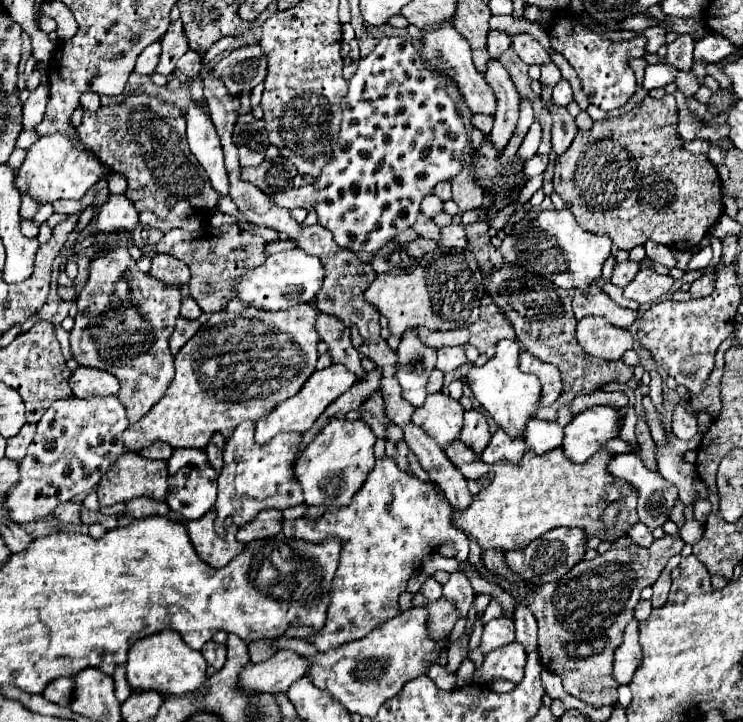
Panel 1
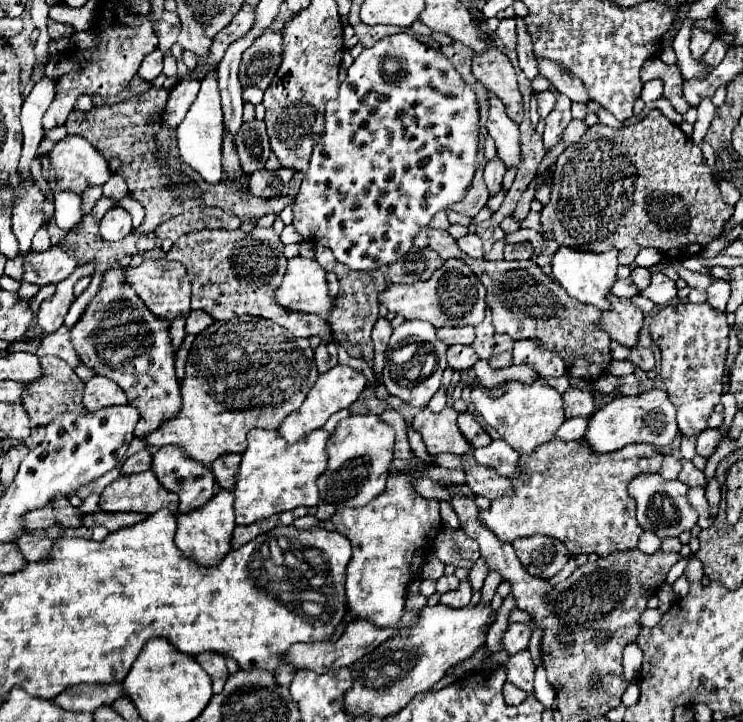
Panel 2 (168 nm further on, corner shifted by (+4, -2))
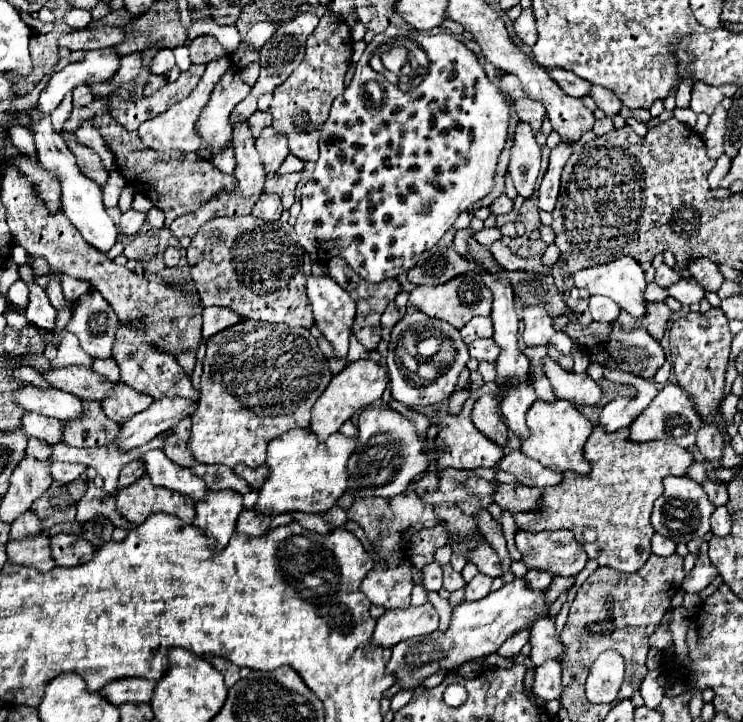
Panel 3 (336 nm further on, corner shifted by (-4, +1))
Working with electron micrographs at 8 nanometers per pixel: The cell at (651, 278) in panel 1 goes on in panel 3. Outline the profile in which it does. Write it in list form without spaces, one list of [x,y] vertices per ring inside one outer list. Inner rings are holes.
[[[692,278],[680,280],[678,284],[670,286],[668,292],[670,292],[672,298],[676,298],[678,302],[682,302],[682,304],[686,304],[686,306],[690,306],[690,304],[694,304],[694,302],[700,302],[700,300],[704,298],[704,294],[706,294],[706,290],[704,290],[696,280],[692,280]]]

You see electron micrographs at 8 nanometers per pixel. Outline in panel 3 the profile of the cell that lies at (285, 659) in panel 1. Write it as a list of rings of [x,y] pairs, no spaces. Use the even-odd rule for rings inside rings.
[[[430,602],[410,606],[406,610],[386,612],[382,618],[378,618],[372,640],[384,648],[392,648],[402,640],[432,634],[438,630],[438,620],[438,612]]]

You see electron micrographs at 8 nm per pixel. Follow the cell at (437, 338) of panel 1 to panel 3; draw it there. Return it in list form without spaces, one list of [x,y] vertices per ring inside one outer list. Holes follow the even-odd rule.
[[[476,316],[460,330],[460,334],[466,344],[472,344],[476,338],[492,338],[492,320]]]

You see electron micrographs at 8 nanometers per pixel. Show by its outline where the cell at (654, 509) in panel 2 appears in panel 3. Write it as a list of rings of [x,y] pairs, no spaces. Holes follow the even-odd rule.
[[[668,476],[664,480],[664,488],[666,488],[664,494],[656,500],[652,516],[650,516],[652,528],[658,534],[662,534],[664,538],[674,540],[676,544],[680,544],[680,542],[688,544],[692,538],[696,538],[696,536],[702,538],[704,534],[708,534],[710,532],[710,516],[716,510],[716,506],[710,504],[702,486],[696,484],[694,480],[690,480],[688,476]]]

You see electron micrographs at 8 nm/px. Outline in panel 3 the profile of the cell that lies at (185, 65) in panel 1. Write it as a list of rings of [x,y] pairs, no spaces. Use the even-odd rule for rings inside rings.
[[[200,36],[190,42],[190,60],[192,64],[208,64],[210,60],[216,60],[222,56],[222,46],[212,36]]]

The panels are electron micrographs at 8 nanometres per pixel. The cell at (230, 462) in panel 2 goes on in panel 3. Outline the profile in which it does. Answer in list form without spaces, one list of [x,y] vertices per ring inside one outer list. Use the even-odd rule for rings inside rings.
[[[236,466],[234,468],[234,472],[236,474],[240,474],[254,490],[260,490],[262,486],[264,486],[264,480],[268,478],[268,472],[266,472],[266,466],[260,466],[260,468],[256,468],[256,470],[252,470],[252,468],[248,468],[248,466]]]

